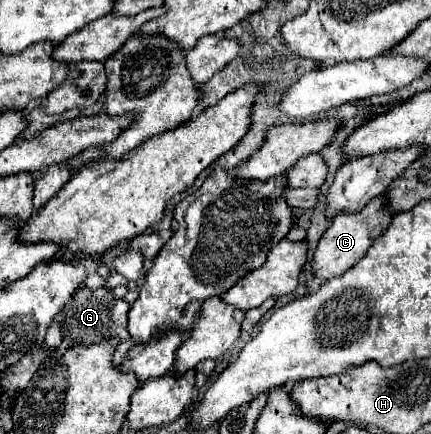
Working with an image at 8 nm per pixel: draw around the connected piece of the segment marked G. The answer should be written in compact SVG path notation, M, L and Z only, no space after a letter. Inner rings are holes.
M80 286L76 290L76 294L70 298L70 302L64 306L64 312L66 312L66 318L60 322L60 330L62 330L62 336L68 334L70 336L70 344L68 348L72 346L92 346L92 344L100 344L100 342L106 342L110 338L116 338L118 344L116 344L116 350L112 354L112 362L114 366L118 366L126 352L132 348L132 340L130 340L130 334L126 330L126 314L130 310L130 304L122 298L114 298L112 296L112 290L106 288L106 286L100 286L100 288L86 288L86 286Z

